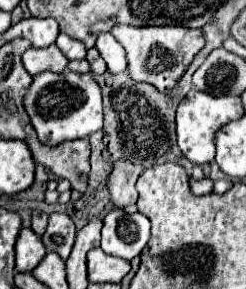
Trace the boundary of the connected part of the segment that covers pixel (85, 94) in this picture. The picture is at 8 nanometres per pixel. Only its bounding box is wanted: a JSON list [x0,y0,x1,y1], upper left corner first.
[26,69,102,145]

